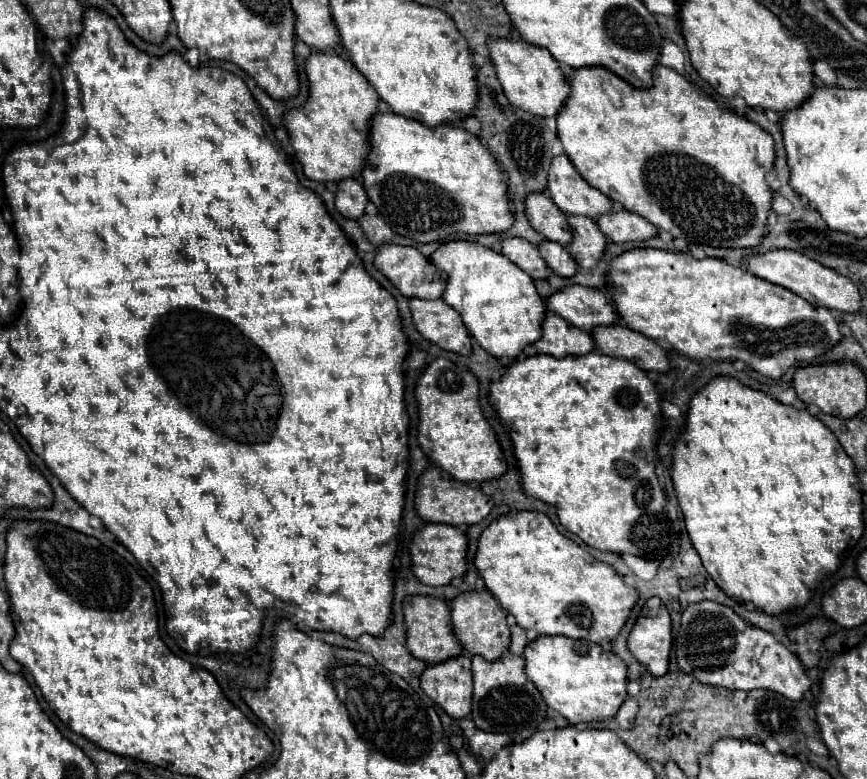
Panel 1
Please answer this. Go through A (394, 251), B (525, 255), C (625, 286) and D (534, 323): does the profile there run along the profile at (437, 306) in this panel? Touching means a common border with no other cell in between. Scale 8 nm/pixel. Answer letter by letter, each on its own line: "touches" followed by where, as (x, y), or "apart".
A: touches (425, 299)
B: apart
C: apart
D: touches (460, 316)

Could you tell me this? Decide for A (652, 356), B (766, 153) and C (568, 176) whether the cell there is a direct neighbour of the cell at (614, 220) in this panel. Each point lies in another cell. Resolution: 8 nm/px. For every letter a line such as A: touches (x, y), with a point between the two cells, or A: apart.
A: apart
B: touches (639, 215)
C: touches (606, 213)

